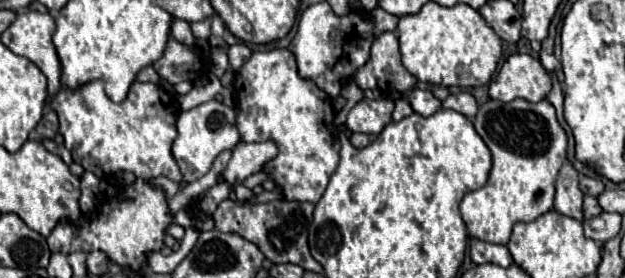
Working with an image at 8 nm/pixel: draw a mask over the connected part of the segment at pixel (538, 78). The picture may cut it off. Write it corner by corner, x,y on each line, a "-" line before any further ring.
511,55
489,83
489,97
499,101
521,97
537,103
545,99
549,91
551,77
541,67
539,59
533,59
531,55

